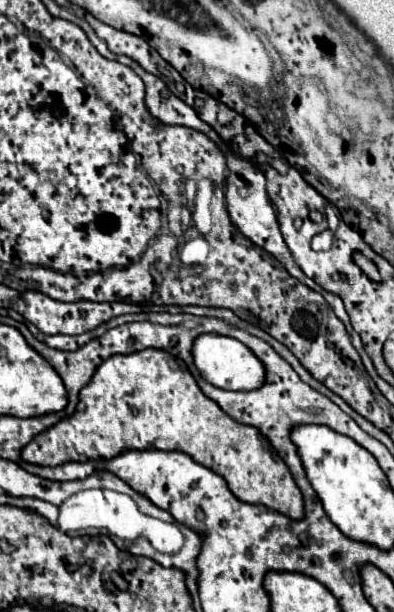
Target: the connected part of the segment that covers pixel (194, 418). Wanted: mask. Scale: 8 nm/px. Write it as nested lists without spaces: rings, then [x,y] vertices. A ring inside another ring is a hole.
[[[142,350],[134,354],[114,354],[108,360],[104,360],[92,380],[80,390],[78,406],[70,418],[62,418],[52,428],[36,434],[22,450],[20,456],[24,462],[38,464],[38,466],[60,466],[64,462],[84,462],[94,458],[114,458],[126,450],[180,450],[194,458],[198,464],[210,468],[212,472],[220,474],[226,482],[232,494],[248,504],[264,504],[266,508],[272,508],[288,518],[304,518],[304,500],[302,494],[286,468],[284,460],[278,456],[278,452],[272,448],[266,436],[260,434],[258,428],[240,424],[232,420],[228,414],[222,412],[222,408],[204,396],[204,392],[198,388],[196,380],[188,372],[182,362],[178,362],[174,356],[168,356],[164,350]]]

